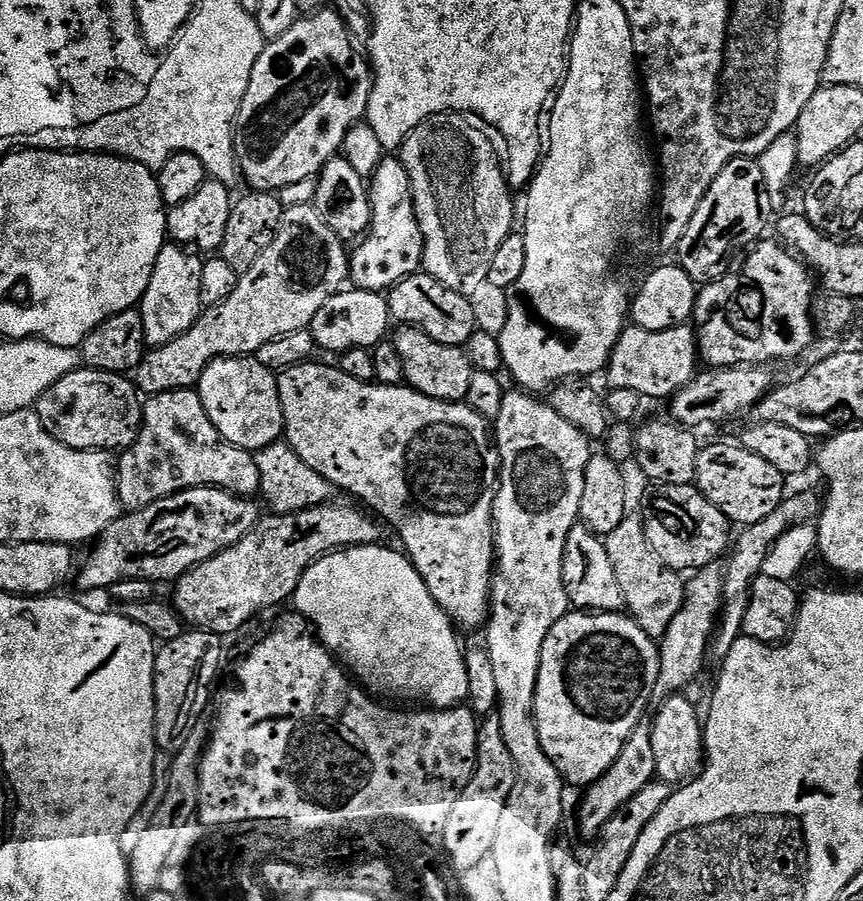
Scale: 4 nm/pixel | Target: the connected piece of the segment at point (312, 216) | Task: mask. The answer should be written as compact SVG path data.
M315 203L285 208L280 233L266 246L262 258L237 279L234 294L218 306L204 308L186 334L161 348L145 351L142 362L134 370L134 383L145 397L183 388L195 389L202 370L210 362L227 356L255 357L266 342L311 329L314 314L332 296L338 295L349 280L349 249L326 226Z

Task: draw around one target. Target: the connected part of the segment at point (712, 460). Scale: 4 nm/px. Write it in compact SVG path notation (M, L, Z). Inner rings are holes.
M733 444L701 447L694 483L702 495L714 506L718 506L718 510L722 510L722 514L733 525L747 526L762 522L762 518L774 514L774 510L778 510L780 503L785 500L786 477L774 470L770 462L763 461L756 454L750 454L743 446Z

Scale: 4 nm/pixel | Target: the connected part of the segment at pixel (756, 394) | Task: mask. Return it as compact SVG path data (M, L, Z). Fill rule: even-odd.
M741 366L738 368L713 368L698 374L671 399L671 419L689 430L726 422L738 414L755 409L762 397L771 392L774 381L764 366Z

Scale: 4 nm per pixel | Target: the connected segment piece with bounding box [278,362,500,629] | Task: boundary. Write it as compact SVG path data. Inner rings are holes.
M309 362L287 368L278 376L278 394L282 398L282 414L284 415L284 436L286 442L310 466L310 470L318 470L322 478L332 483L333 489L349 492L357 496L359 503L365 509L371 510L385 525L392 527L391 531L402 538L404 552L416 568L416 573L426 582L428 593L436 600L436 605L448 615L449 620L455 622L461 629L476 628L485 623L490 611L490 597L492 594L492 573L496 567L496 538L492 531L492 507L496 497L500 457L493 447L493 433L487 419L480 416L464 402L449 402L435 400L421 392L415 392L407 386L386 386L385 384L358 382L358 378L350 378L339 366L332 368L328 364Z

